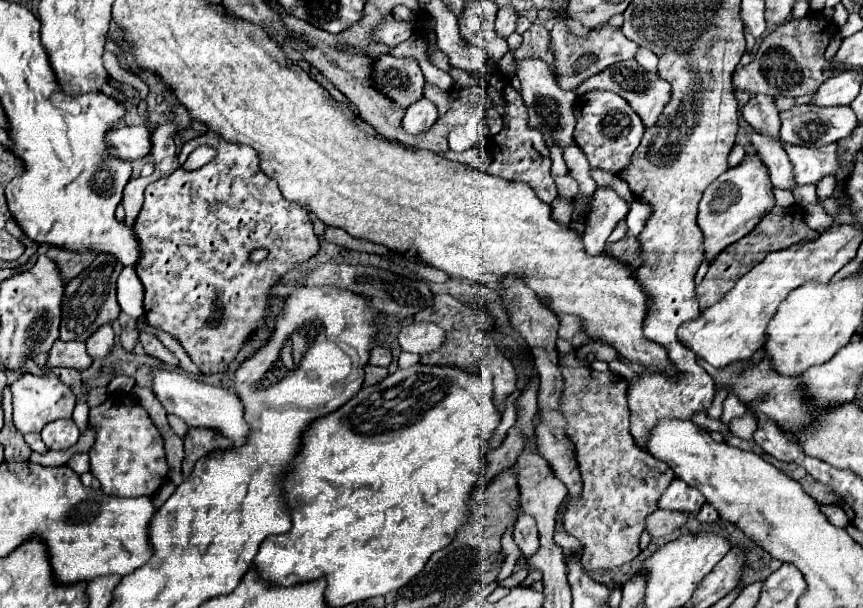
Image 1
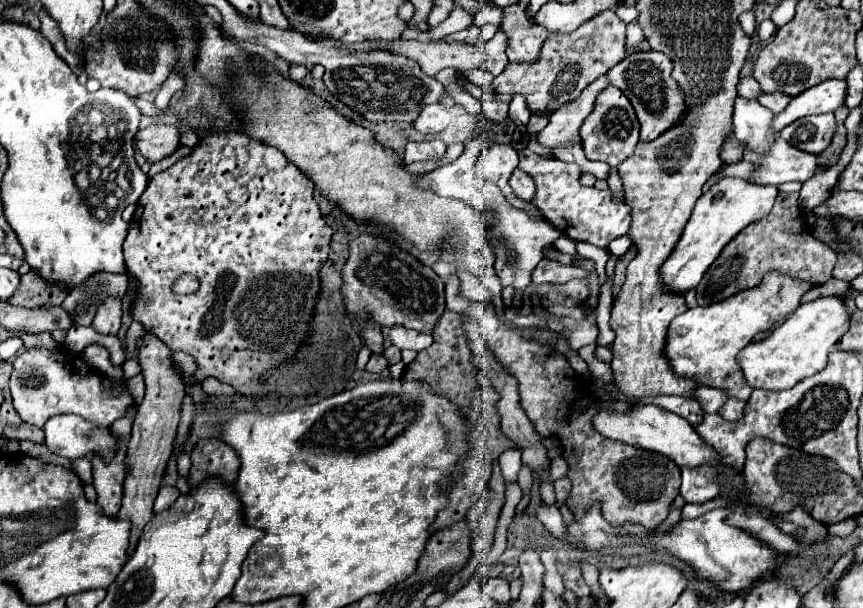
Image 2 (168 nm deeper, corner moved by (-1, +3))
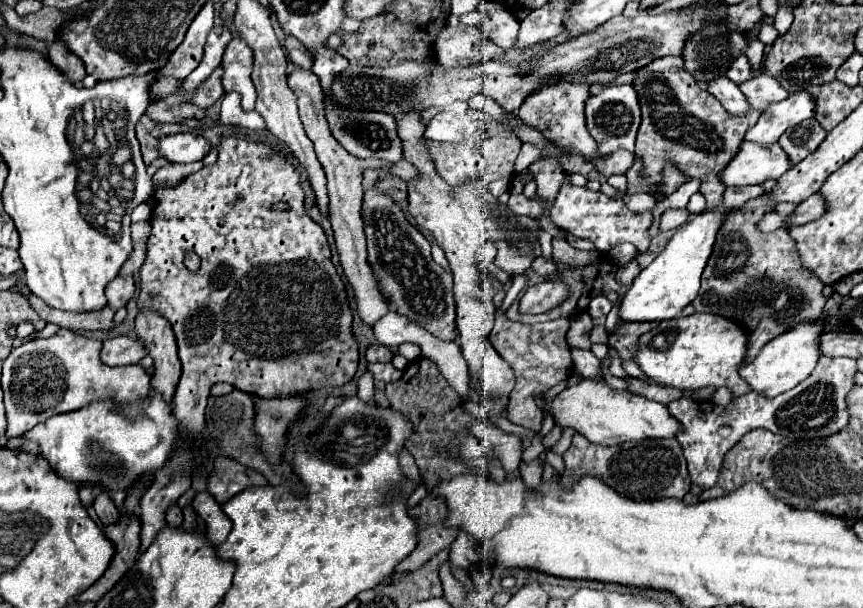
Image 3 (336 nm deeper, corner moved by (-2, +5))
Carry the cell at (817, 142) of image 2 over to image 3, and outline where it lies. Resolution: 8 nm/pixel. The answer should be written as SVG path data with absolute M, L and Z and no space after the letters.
M806 119L798 123L798 127L790 127L790 131L786 131L786 135L778 139L778 143L794 163L800 163L820 147L824 137L826 129L816 119Z

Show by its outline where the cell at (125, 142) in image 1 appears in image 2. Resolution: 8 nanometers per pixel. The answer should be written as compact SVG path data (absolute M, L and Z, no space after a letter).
M163 125L163 127L147 127L137 133L135 149L149 161L161 161L163 157L169 157L177 151L181 145L181 131L175 125Z

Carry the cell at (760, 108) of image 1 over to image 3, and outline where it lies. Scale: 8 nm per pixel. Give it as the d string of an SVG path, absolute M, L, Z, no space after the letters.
M740 55L740 57L730 65L726 77L730 77L730 81L734 81L736 85L742 85L744 81L748 81L748 79L754 77L754 69L750 67L750 61L748 61L744 55Z

